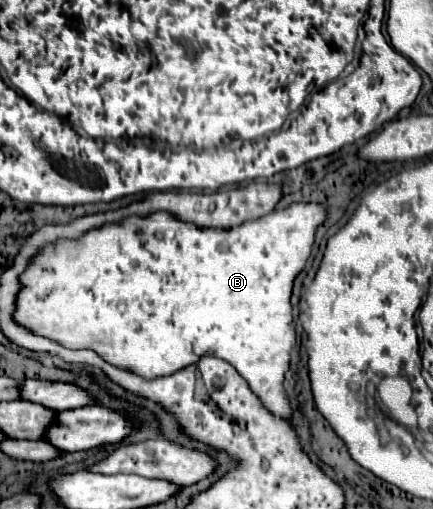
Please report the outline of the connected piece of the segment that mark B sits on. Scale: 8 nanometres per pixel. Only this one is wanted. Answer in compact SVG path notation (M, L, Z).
M294 203L288 209L282 211L272 211L256 221L248 221L244 225L238 225L234 229L228 231L214 231L214 229L198 229L194 225L182 223L178 219L174 219L170 213L160 211L158 215L150 215L146 219L142 217L130 217L124 219L116 225L106 225L98 231L88 231L82 239L78 241L60 241L54 247L46 247L38 259L34 257L32 263L28 265L28 269L22 275L22 291L16 299L16 321L26 325L32 333L36 335L44 335L48 339L54 339L58 343L62 343L64 347L70 349L82 349L82 347L90 347L96 353L100 353L106 361L130 369L142 377L158 377L158 375L170 375L176 373L178 369L197 363L198 356L194 353L192 345L194 341L200 341L202 345L214 345L214 355L228 361L236 371L248 381L248 385L252 387L252 391L260 397L262 403L266 403L264 407L268 411L272 411L274 415L280 417L290 417L292 415L292 407L282 391L282 381L284 381L284 373L288 369L290 363L290 351L294 347L294 327L290 325L292 321L292 309L290 309L290 293L292 293L292 283L294 277L302 271L308 255L310 255L310 247L314 241L314 231L316 227L326 219L326 209L322 205L314 205L314 203Z

